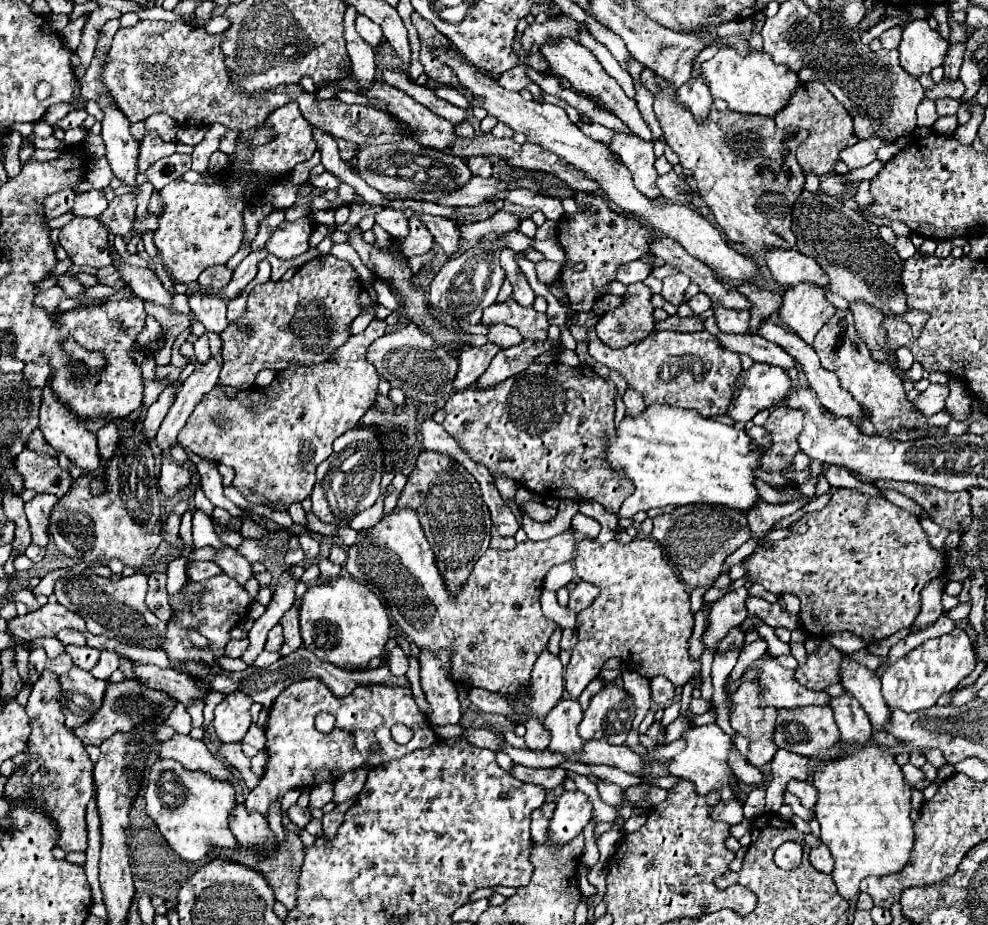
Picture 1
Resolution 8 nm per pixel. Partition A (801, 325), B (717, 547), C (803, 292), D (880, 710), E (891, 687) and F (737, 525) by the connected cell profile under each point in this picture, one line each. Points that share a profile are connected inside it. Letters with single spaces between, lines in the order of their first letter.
A C
B F
D
E

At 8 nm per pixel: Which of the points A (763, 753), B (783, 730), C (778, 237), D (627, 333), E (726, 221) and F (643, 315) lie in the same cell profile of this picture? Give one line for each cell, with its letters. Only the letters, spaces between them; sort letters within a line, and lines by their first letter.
A
B
C E
D F

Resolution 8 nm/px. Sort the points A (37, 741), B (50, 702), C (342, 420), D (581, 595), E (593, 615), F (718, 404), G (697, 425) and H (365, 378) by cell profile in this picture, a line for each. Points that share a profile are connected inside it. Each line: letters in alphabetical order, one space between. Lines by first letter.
A B
C H
D
E
F
G

